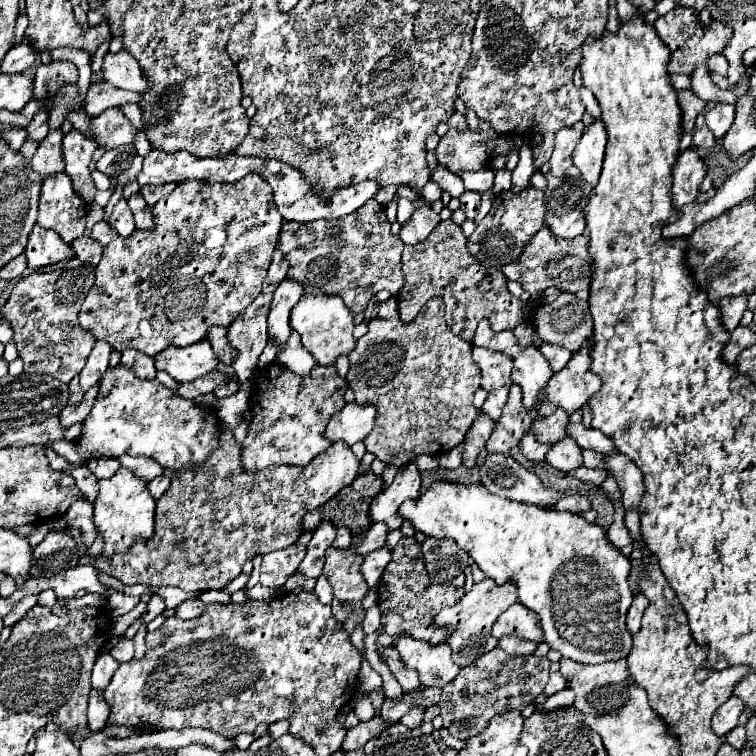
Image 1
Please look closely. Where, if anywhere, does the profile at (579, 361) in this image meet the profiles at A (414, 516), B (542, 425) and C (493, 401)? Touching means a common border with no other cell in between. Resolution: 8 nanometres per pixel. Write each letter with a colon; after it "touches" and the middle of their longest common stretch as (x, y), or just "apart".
A: apart
B: touches (553, 411)
C: apart

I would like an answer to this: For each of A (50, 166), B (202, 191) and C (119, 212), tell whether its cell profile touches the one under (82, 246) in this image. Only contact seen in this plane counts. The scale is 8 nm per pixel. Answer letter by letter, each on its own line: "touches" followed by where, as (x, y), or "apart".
A: apart
B: touches (101, 257)
C: apart

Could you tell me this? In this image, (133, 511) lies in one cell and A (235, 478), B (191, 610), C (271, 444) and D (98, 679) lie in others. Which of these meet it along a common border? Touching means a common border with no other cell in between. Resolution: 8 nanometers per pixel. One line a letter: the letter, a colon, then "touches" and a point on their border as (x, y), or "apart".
A: touches (140, 541)
B: apart
C: apart
D: apart

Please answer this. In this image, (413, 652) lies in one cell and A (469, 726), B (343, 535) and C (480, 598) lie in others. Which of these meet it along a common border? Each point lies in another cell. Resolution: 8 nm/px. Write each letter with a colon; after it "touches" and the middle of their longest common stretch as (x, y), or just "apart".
A: touches (451, 679)
B: apart
C: touches (451, 656)

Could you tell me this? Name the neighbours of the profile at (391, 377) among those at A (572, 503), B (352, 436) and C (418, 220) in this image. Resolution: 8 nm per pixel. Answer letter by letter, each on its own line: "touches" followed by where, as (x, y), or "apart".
A: apart
B: touches (374, 418)
C: apart

